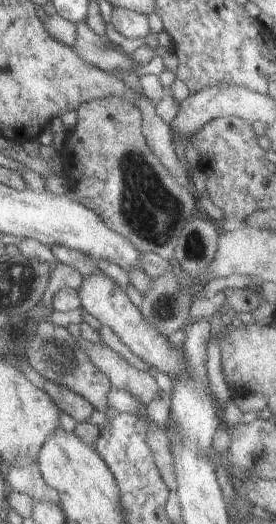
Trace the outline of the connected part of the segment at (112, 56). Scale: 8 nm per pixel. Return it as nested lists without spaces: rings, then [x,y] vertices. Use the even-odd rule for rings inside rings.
[[[76,22],[76,40],[72,44],[74,52],[88,64],[104,70],[104,72],[114,72],[114,70],[124,70],[124,72],[134,72],[134,64],[130,62],[130,58],[126,54],[122,54],[120,48],[108,48],[106,42],[102,42],[102,38],[98,34],[94,34],[88,24]]]

